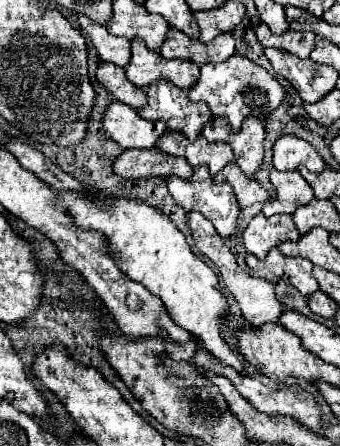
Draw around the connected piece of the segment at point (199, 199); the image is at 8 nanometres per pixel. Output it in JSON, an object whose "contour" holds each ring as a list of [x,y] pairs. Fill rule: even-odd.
{"contour":[[[205,166],[195,168],[195,170],[193,170],[193,176],[187,178],[187,180],[177,178],[177,176],[169,176],[169,178],[165,178],[165,182],[167,182],[167,188],[169,188],[171,196],[175,198],[175,202],[177,202],[183,210],[187,210],[187,212],[191,212],[191,210],[201,212],[205,218],[209,218],[209,220],[213,222],[215,230],[217,230],[223,238],[227,238],[227,236],[231,236],[231,234],[235,232],[235,222],[237,222],[237,216],[239,216],[239,204],[237,204],[237,200],[233,198],[233,192],[229,190],[227,184],[221,184],[221,186],[219,186],[219,184],[215,184],[215,182],[211,180],[209,170],[207,170]]]}

